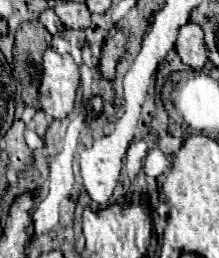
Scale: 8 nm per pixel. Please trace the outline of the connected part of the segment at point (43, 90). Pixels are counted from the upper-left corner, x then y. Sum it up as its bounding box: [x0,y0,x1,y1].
[38,52,80,118]

